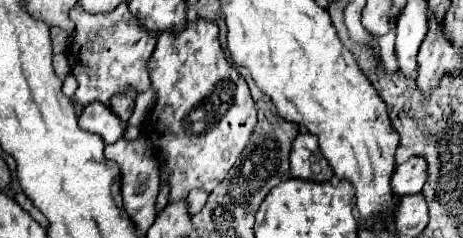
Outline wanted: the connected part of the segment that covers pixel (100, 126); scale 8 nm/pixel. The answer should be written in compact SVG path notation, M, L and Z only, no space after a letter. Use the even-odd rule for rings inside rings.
M90 104L88 108L84 108L78 118L78 126L98 134L104 144L112 144L124 134L124 124L104 104Z

